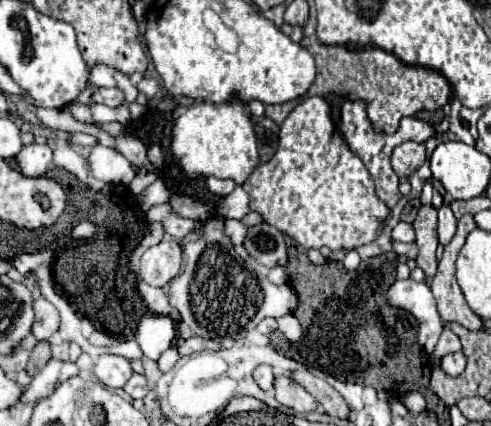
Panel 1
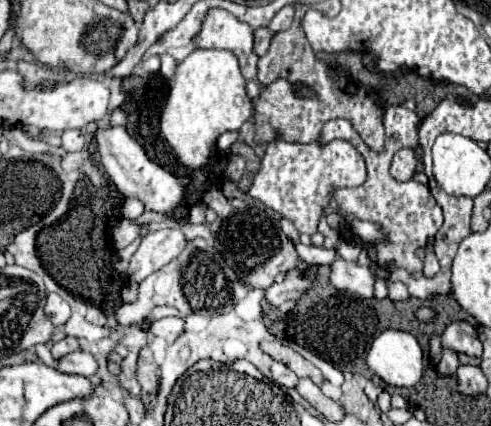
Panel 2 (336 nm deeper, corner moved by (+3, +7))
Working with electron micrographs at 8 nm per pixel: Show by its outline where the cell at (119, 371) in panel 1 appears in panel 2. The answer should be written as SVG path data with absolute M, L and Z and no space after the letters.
M77 350L59 360L59 370L67 374L79 374L85 378L95 378L97 374L97 360L93 354Z

